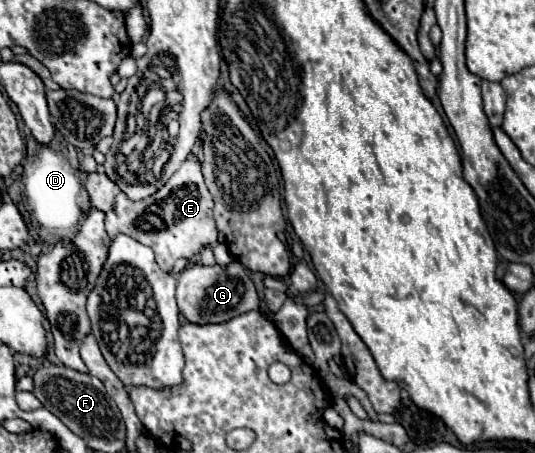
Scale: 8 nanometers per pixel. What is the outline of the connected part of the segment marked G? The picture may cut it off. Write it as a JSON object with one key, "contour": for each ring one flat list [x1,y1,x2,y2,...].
{"contour":[[237,260,229,262,227,266,193,264,191,268,185,268,177,278,177,304,179,310,185,314,185,320,199,324,215,324,227,322,249,310,257,310,259,294,249,276,249,270]]}

